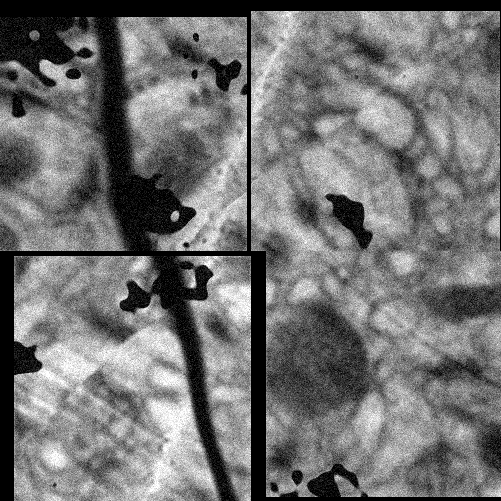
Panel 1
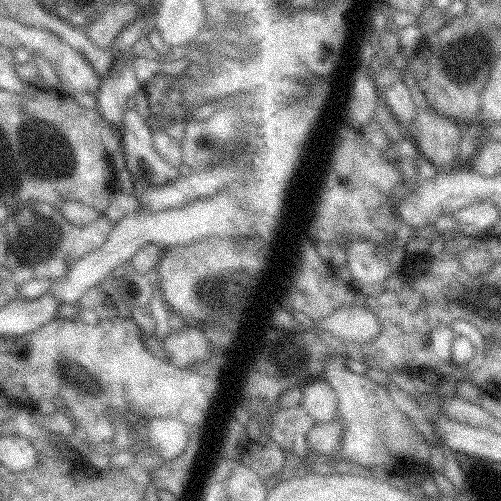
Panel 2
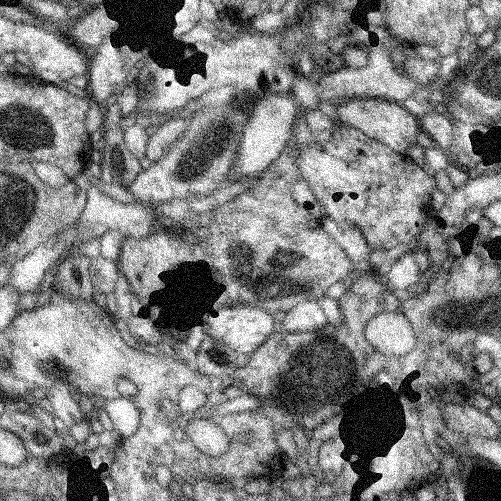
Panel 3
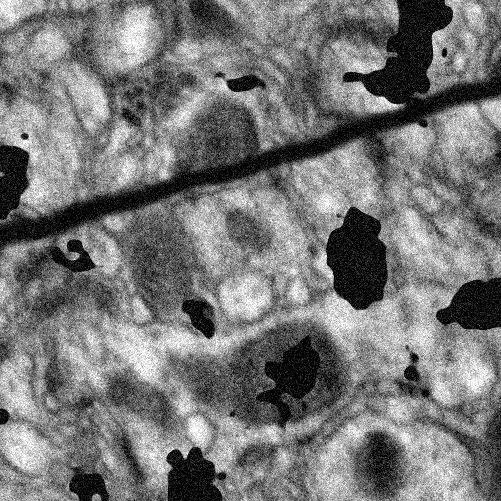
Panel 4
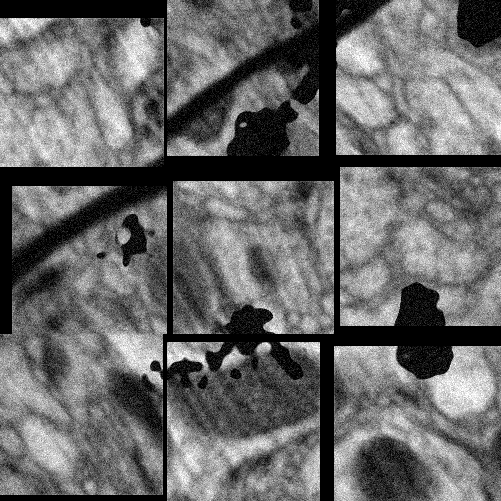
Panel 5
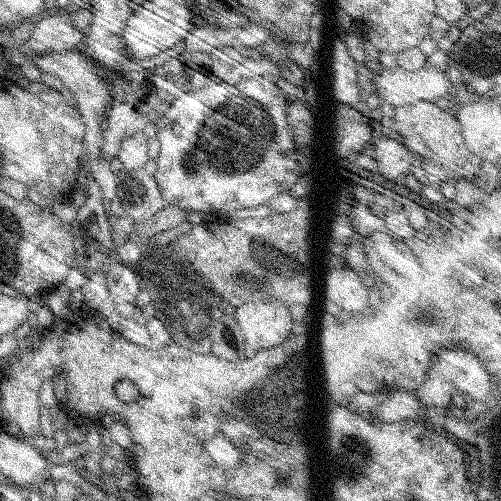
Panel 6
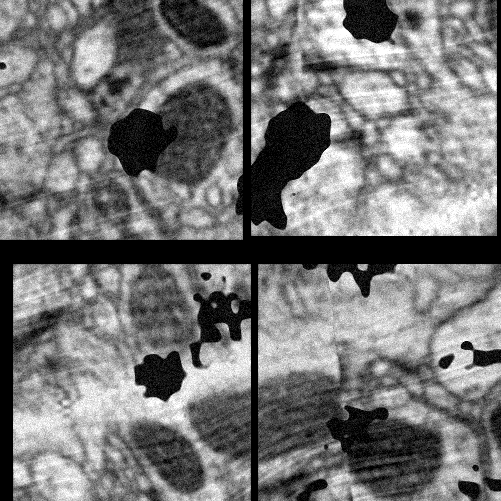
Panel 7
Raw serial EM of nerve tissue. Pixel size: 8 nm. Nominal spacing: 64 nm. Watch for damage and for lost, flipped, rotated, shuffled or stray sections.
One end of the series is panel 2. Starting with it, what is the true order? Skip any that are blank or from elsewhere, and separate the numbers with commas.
2, 3, 1, 6, 4, 5, 7

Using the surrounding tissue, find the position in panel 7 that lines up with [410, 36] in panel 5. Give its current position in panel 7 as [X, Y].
[428, 36]

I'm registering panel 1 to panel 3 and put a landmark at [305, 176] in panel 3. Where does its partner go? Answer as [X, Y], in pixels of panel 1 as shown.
[301, 164]

